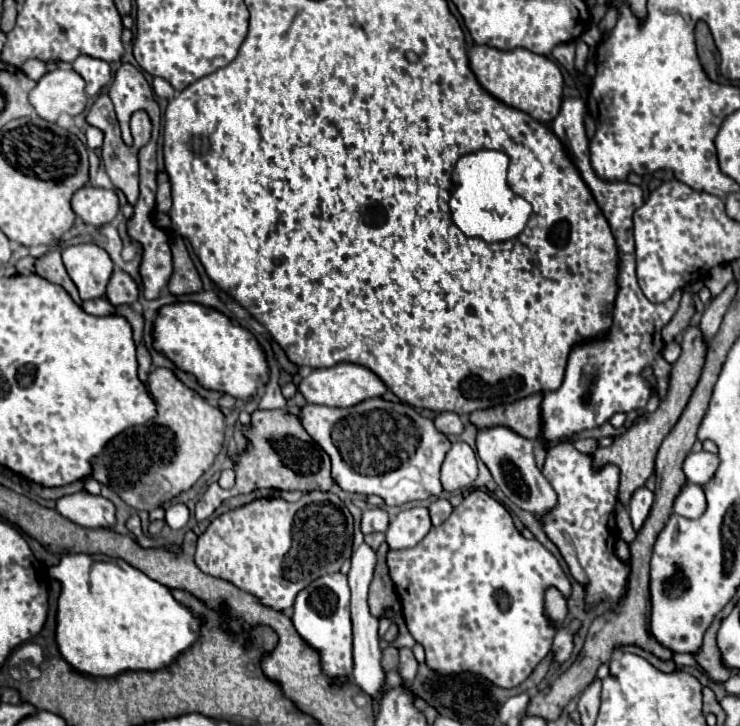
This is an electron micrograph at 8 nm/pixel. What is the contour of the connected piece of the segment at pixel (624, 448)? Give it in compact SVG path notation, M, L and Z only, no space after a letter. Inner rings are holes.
M689 327L683 337L681 337L681 357L671 365L671 377L669 377L669 387L667 387L667 397L663 397L661 405L657 407L657 411L647 413L639 419L637 425L629 427L627 433L619 435L613 439L613 443L609 447L601 447L603 455L601 455L601 463L609 463L609 465L617 465L621 469L621 483L619 483L619 503L629 505L631 495L639 489L645 487L645 481L653 475L655 471L655 455L659 451L659 445L663 441L663 437L673 429L673 425L679 421L691 393L693 387L699 381L701 369L705 363L705 343L701 339L701 331L699 327Z

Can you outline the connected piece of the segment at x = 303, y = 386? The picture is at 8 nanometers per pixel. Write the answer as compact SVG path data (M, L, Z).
M337 363L333 367L313 369L299 383L299 393L307 399L307 403L319 403L319 405L329 405L329 407L351 407L365 399L381 397L385 391L387 387L373 371L361 365L353 365L353 363Z

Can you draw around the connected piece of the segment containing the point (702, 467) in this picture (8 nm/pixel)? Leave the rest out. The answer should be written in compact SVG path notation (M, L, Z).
M699 451L699 453L691 453L685 459L683 471L685 471L689 483L705 485L715 475L717 467L719 467L719 455L707 453L707 451Z

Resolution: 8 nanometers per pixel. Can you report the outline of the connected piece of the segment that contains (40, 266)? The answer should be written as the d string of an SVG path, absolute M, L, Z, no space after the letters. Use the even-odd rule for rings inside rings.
M51 251L51 253L47 253L45 257L41 257L41 259L37 261L37 265L35 265L35 273L41 275L41 277L45 277L45 279L49 279L51 283L57 283L57 285L65 287L65 291L71 295L71 299L73 299L77 305L83 305L83 301L79 299L77 289L75 289L73 281L69 279L69 275L67 275L67 271L65 271L59 255L61 255L59 251Z

